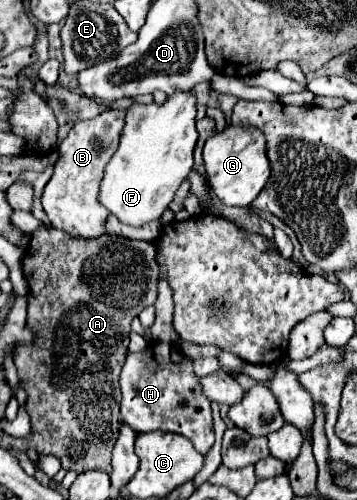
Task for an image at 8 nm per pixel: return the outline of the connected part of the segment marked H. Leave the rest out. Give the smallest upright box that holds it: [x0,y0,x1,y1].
[120,343,214,455]

